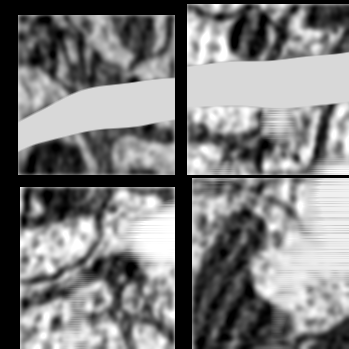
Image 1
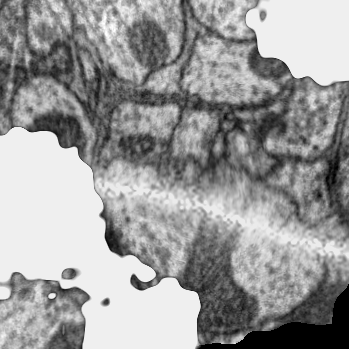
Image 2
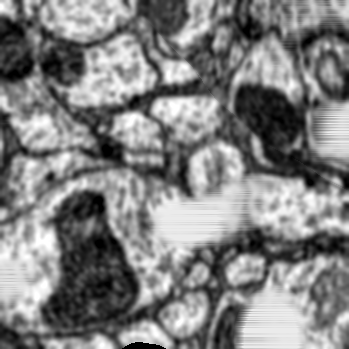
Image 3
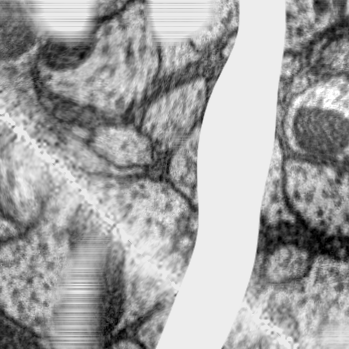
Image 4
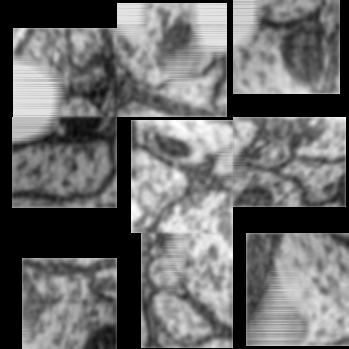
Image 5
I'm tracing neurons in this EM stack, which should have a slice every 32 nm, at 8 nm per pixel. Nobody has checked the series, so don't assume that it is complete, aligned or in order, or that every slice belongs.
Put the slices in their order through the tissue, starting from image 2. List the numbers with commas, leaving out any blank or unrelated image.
2, 1, 5, 4, 3

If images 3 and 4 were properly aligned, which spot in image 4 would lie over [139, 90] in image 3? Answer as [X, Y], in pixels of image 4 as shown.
[138, 92]

